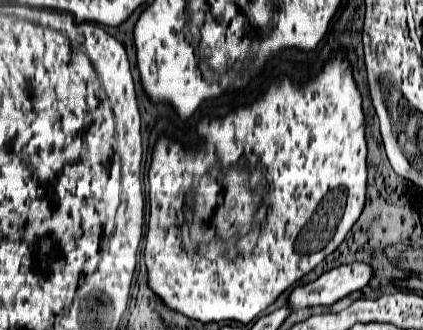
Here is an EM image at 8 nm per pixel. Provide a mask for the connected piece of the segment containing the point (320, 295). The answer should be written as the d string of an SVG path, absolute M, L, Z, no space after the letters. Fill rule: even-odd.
M346 264L324 272L318 280L296 286L288 296L290 310L302 310L310 306L332 306L340 298L356 292L368 284L372 270L368 264Z

